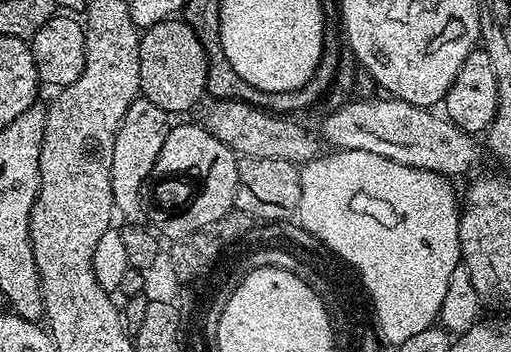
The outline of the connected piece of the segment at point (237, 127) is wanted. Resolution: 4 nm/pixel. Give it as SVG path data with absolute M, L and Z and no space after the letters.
M213 99L205 111L203 126L211 132L223 145L227 145L238 156L250 159L278 159L288 163L304 165L318 158L317 143L319 139L305 127L300 127L293 117L273 115L261 107L247 105L243 101Z

